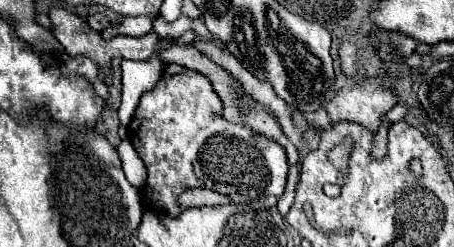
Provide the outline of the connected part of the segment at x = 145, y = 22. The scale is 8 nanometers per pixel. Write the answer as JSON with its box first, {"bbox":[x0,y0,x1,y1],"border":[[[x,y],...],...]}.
{"bbox":[119,17,153,37],"border":[[[123,17],[121,25],[119,25],[119,33],[123,35],[131,35],[131,37],[139,37],[143,33],[147,33],[153,27],[153,17]]]}

